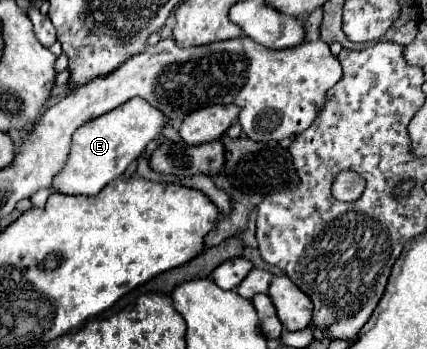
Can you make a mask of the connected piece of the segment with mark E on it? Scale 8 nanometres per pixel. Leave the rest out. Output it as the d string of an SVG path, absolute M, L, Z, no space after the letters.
M132 98L126 104L118 106L116 110L110 110L108 114L92 122L86 122L72 136L68 158L62 170L52 180L50 188L54 192L72 196L98 194L108 182L120 178L128 168L128 164L134 162L144 152L144 148L160 136L164 124L168 124L168 118L142 98Z

